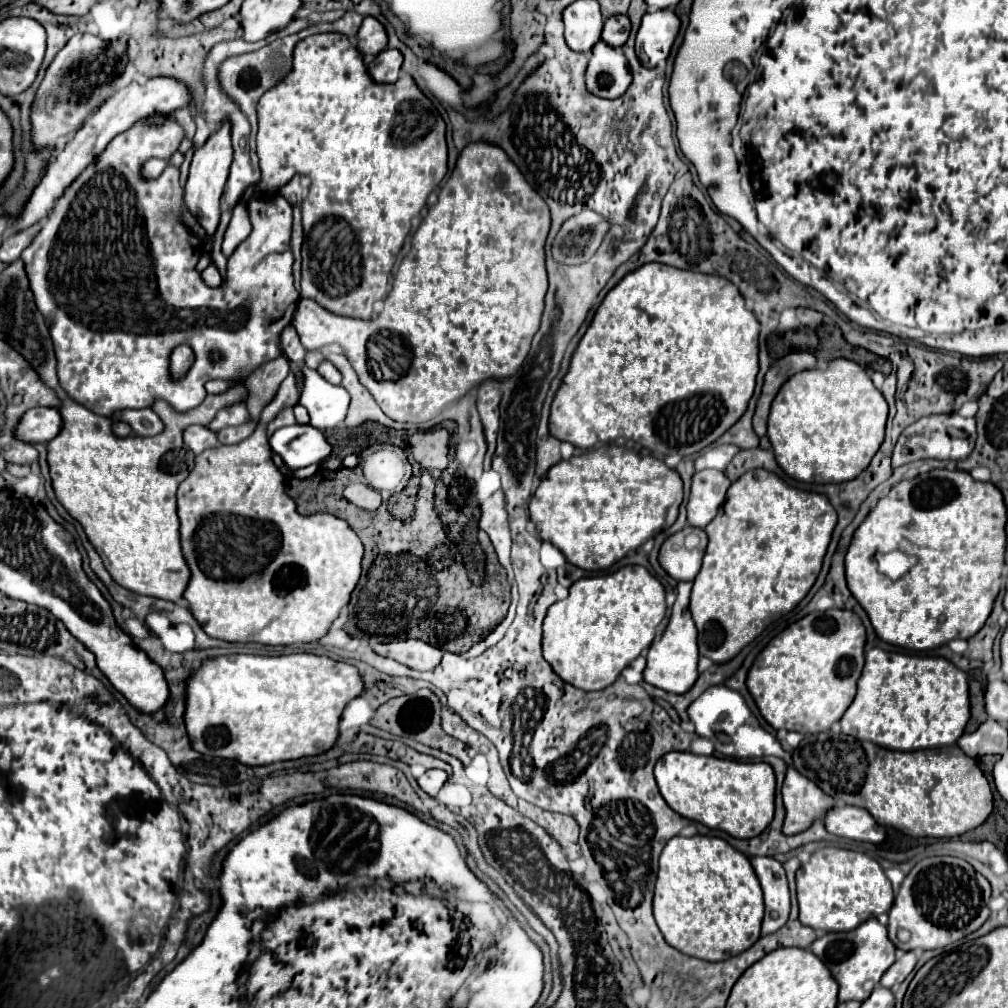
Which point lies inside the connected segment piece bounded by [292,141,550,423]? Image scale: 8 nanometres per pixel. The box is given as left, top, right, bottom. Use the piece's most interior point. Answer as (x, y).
(466, 301)

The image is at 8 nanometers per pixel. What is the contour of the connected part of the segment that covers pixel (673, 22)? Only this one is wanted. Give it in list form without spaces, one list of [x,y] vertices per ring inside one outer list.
[[[670,9],[646,13],[636,35],[636,53],[644,67],[656,67],[670,57],[680,31],[680,19]]]

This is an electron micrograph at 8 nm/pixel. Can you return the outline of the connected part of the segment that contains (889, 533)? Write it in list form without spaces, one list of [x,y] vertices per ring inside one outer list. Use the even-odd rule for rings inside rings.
[[[932,469],[916,475],[914,479],[896,483],[856,529],[846,553],[848,587],[868,613],[876,635],[890,645],[906,647],[910,651],[928,651],[956,637],[970,639],[976,635],[986,623],[992,603],[1000,591],[1006,549],[1004,527],[1006,505],[1002,493],[992,483],[974,481],[968,471]],[[890,551],[902,551],[918,559],[916,565],[898,581],[878,573],[876,555]]]

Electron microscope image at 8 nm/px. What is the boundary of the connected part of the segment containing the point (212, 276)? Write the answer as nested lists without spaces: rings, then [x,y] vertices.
[[[208,267],[208,269],[202,273],[202,279],[204,279],[204,283],[206,283],[208,287],[218,287],[218,285],[222,284],[222,277],[220,277],[220,273],[218,273],[216,267]]]

